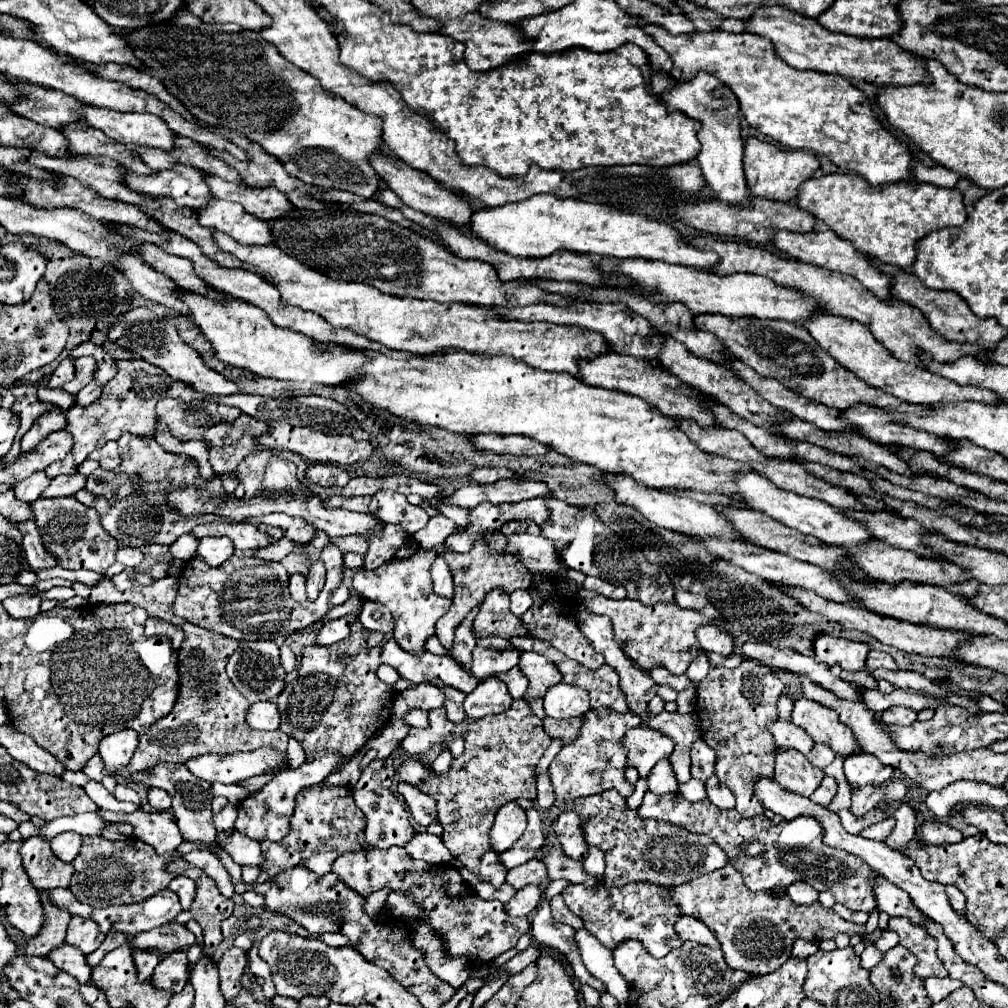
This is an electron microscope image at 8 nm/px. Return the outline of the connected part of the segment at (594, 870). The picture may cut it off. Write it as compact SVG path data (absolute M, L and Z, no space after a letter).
M589 848L589 856L585 858L583 868L587 868L587 872L591 872L595 876L603 876L603 864L605 864L603 852L599 848Z

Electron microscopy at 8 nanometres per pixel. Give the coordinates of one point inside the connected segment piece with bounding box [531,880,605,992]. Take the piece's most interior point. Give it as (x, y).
(546, 932)

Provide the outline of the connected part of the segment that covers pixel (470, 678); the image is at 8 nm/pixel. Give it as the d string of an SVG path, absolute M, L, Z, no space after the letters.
M389 640L381 650L381 662L393 666L401 678L413 682L413 684L427 684L433 680L443 682L445 686L453 686L465 694L473 692L479 680L471 672L463 672L451 656L435 656L429 652L423 652L421 656L411 654L407 650L401 650L395 640Z

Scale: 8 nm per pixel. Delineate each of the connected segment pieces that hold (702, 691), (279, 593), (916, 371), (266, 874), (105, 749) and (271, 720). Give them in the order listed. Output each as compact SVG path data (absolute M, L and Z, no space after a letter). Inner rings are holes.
M724 667L710 668L707 678L697 686L697 716L701 736L717 752L715 776L733 792L733 796L737 798L735 808L745 818L763 814L765 810L751 792L751 776L755 774L774 778L777 746L773 744L765 724L777 720L775 702L781 696L783 688L783 682L771 670L761 676L757 670L741 674L739 670ZM749 680L753 680L753 684L743 684Z
M329 542L321 548L321 558L329 572L327 586L315 602L295 602L287 592L285 568L279 562L265 562L253 556L231 556L221 566L209 566L203 558L195 556L187 562L183 576L179 576L173 614L233 640L273 640L281 646L293 632L319 622L329 610L329 592L333 594L333 590L341 586L343 554L337 544Z
M819 314L819 316L811 316L811 320L807 320L807 324L803 324L803 326L813 336L813 340L821 348L825 348L839 364L843 364L845 368L855 372L867 384L881 388L883 392L889 392L903 402L917 402L917 404L929 404L929 406L945 404L945 402L959 402L959 400L979 400L985 404L999 402L999 398L985 388L959 386L947 378L941 378L929 370L919 368L917 364L897 360L883 344L879 344L875 340L871 330L867 326L859 324L857 320L847 320L847 318L833 316L833 314Z
M343 786L305 788L297 796L297 806L291 818L291 832L287 834L287 840L263 846L263 852L267 848L267 858L261 866L261 880L273 878L279 872L285 872L293 866L305 866L307 870L321 876L327 874L337 856L361 850L357 834L365 828L365 824L367 818L363 816L363 812L359 812L359 808L355 808L349 788Z
M121 730L111 736L105 736L99 742L99 756L107 764L109 772L119 772L125 768L137 748L139 734L135 730Z
M255 702L247 710L247 726L253 730L277 730L279 728L279 710L273 702Z

